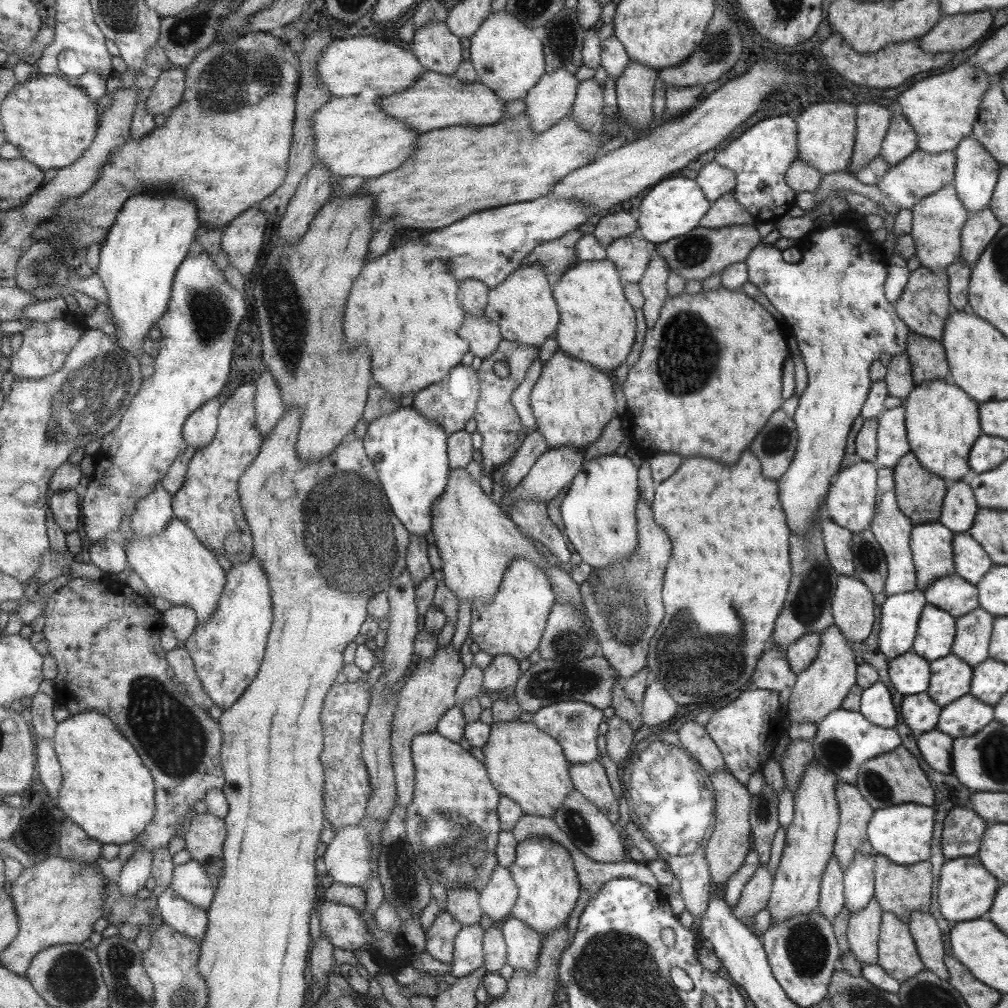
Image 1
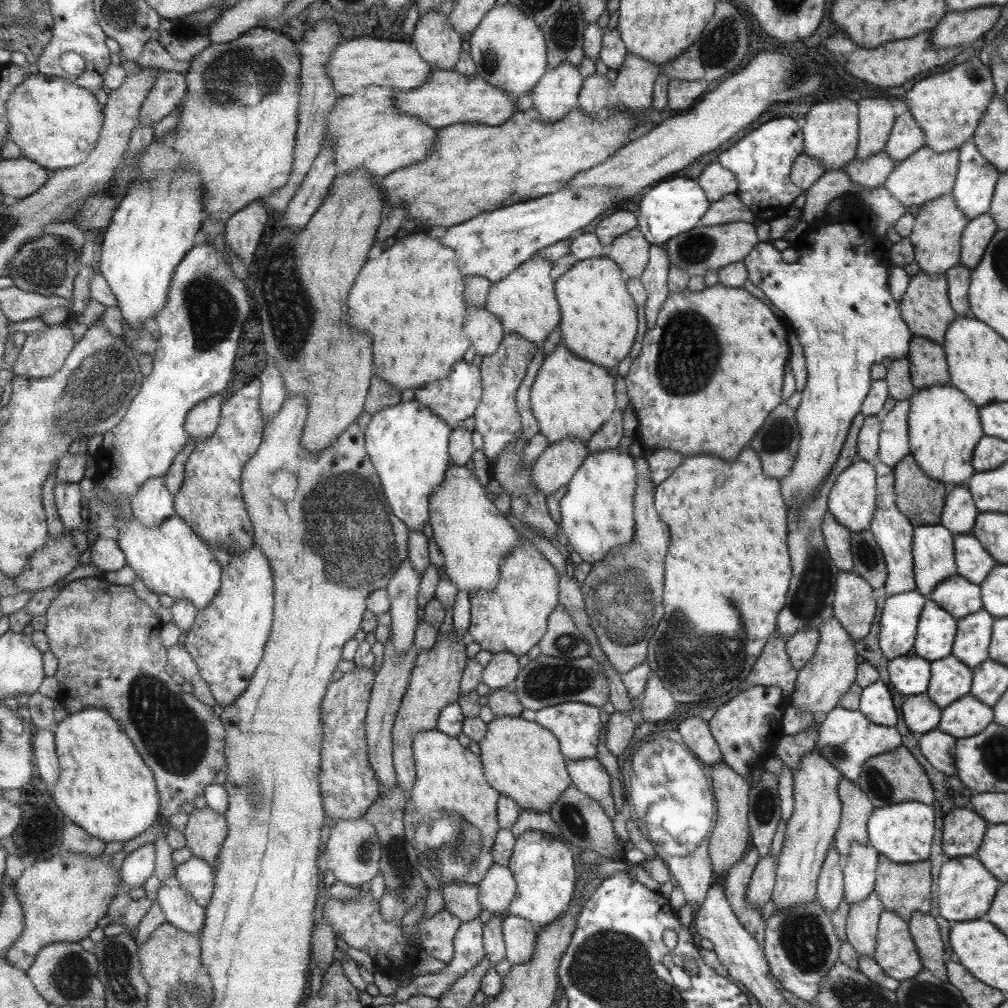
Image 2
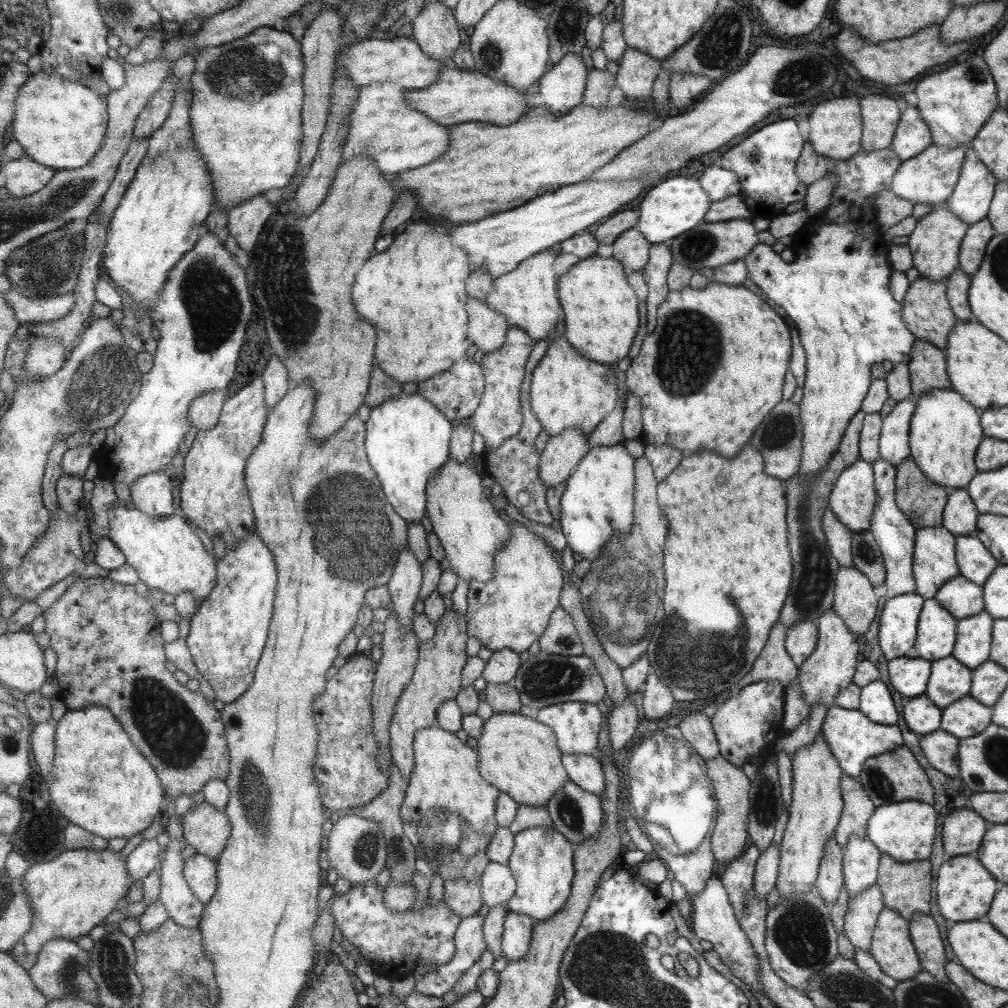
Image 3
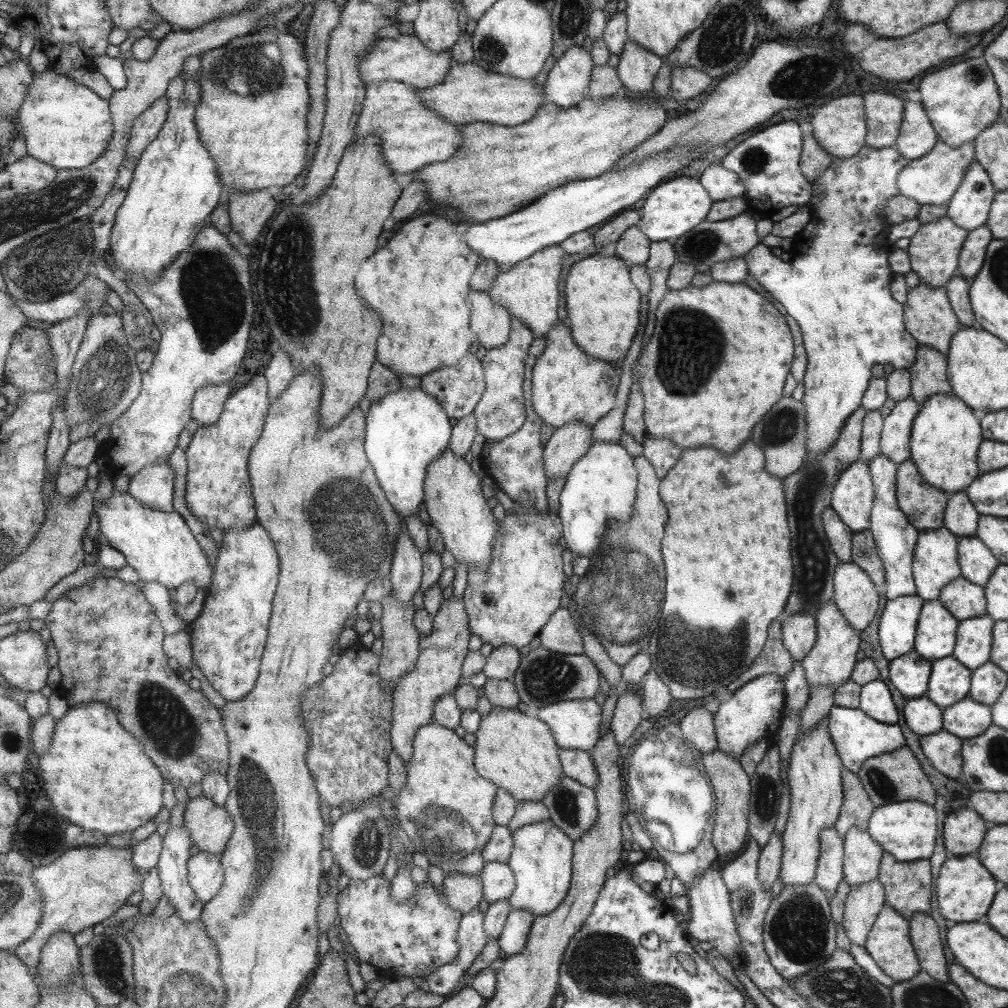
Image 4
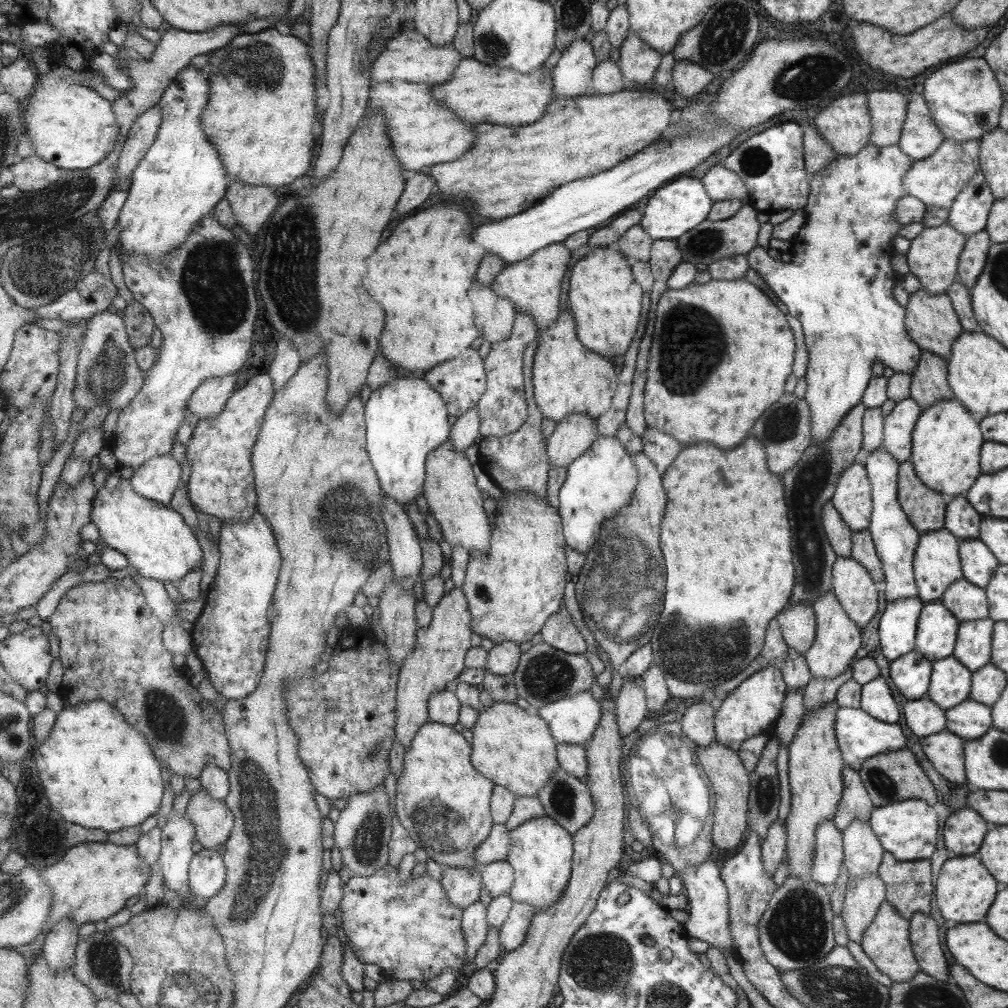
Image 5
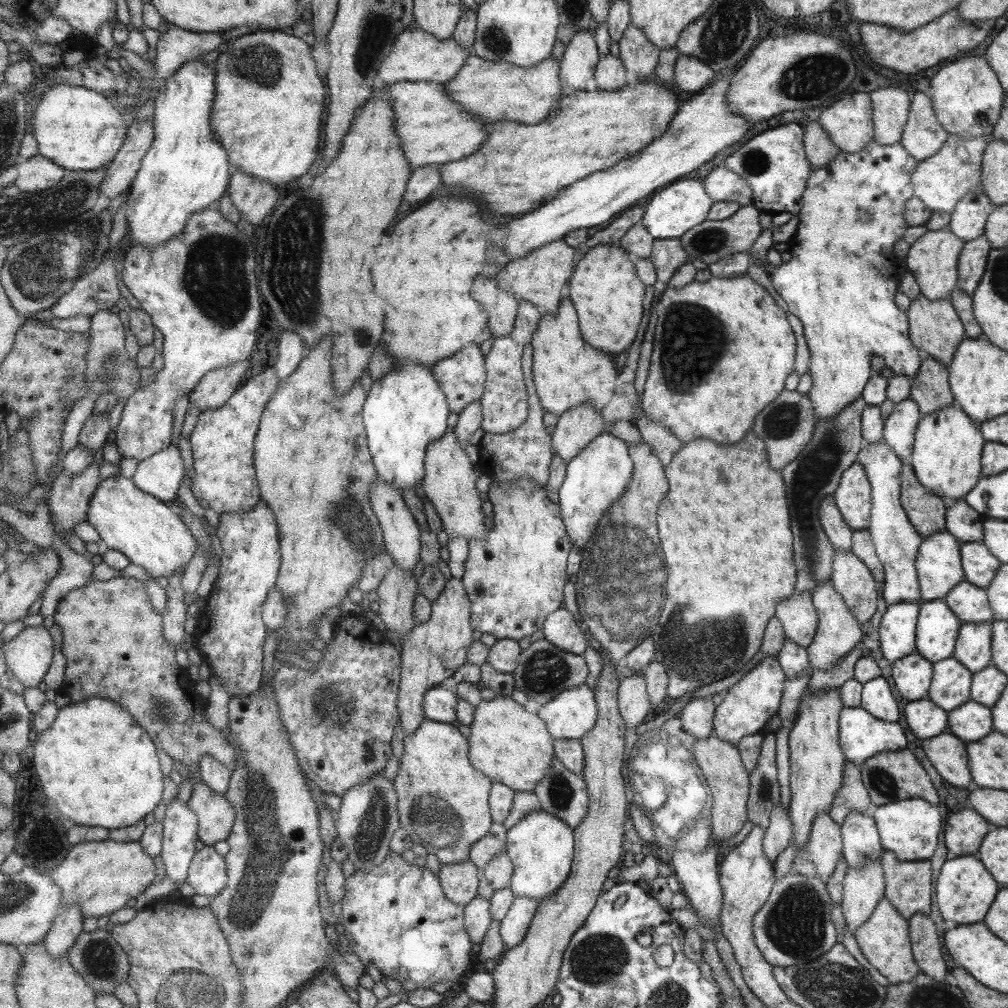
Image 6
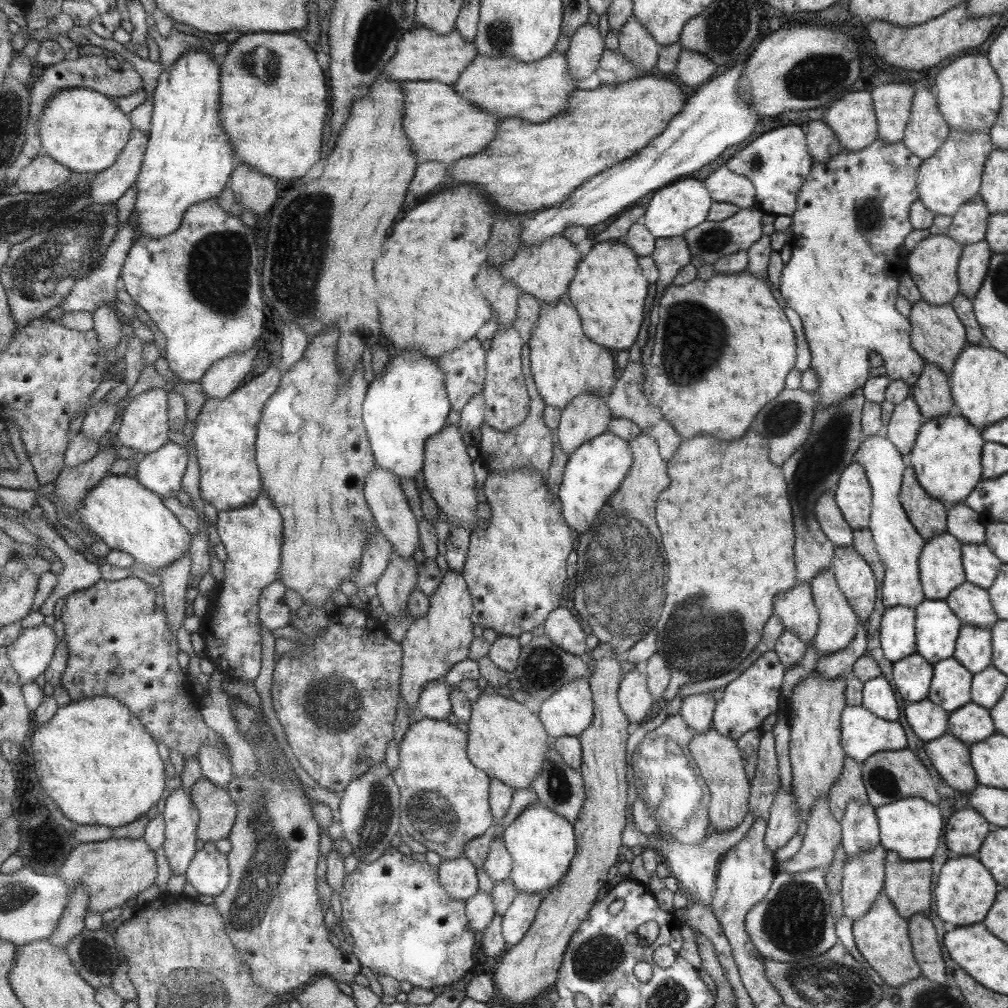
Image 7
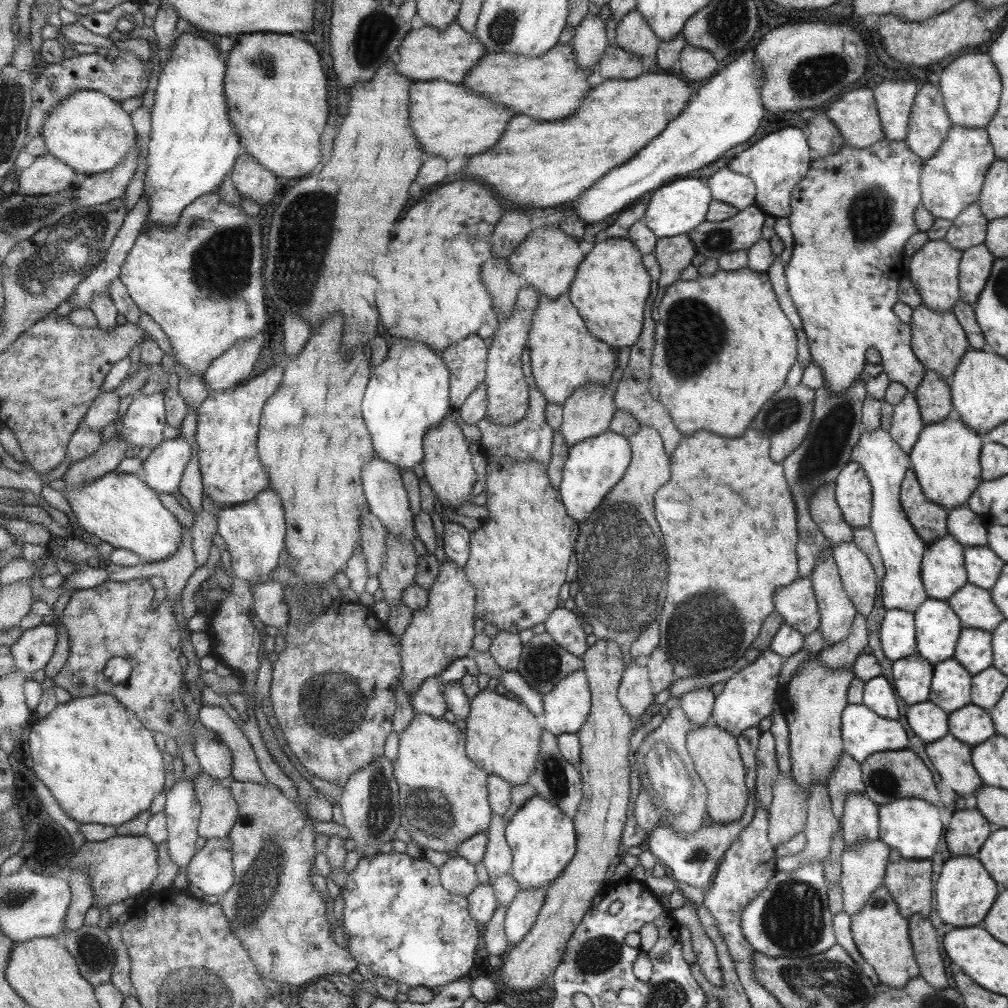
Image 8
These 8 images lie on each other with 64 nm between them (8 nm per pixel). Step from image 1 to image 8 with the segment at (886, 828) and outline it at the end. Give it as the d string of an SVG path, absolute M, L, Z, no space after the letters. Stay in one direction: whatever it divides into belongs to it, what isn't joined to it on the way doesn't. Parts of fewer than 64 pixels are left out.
M899 799L878 805L878 839L909 860L925 860L933 856L943 826L939 822L937 806L924 800Z

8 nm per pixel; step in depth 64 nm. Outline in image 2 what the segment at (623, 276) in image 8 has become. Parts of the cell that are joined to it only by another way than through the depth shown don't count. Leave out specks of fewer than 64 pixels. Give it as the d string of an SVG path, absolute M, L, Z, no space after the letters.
M605 256L577 261L556 278L555 296L562 308L560 342L576 357L613 368L630 354L637 328L635 301L627 292L623 274L615 262Z

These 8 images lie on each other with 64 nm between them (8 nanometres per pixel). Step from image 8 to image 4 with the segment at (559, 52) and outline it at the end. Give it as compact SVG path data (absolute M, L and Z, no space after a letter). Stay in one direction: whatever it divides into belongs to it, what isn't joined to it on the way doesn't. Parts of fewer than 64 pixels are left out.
M472 61L453 63L442 84L418 89L418 97L427 108L439 113L454 125L487 122L513 127L529 122L543 105L544 88L537 88L533 79L519 80L511 76L489 72Z

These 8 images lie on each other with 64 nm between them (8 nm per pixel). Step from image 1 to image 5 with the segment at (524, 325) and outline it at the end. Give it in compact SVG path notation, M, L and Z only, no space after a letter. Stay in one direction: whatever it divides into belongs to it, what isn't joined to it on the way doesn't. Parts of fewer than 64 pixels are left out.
M553 243L539 251L533 251L526 259L506 264L497 276L493 277L490 288L497 296L509 299L517 311L529 313L535 321L538 332L557 319L559 307L559 290L561 280L567 272L569 249L562 243Z

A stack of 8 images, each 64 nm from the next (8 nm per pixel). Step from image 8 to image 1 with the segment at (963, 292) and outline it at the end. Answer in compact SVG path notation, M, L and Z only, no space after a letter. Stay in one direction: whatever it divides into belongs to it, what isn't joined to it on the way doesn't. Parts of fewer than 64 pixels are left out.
M989 206L969 214L965 226L961 227L961 258L971 268L1000 228L1001 221L994 216Z

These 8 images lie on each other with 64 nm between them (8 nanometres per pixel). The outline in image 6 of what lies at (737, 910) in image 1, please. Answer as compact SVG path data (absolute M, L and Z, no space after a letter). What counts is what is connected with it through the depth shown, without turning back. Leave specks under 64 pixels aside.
M777 803L768 818L767 828L762 840L762 849L767 860L773 864L777 855L790 844L793 835L793 824L788 808Z

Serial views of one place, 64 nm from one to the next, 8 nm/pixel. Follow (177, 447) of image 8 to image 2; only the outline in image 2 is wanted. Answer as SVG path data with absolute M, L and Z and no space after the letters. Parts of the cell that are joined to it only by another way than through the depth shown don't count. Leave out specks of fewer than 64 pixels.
M147 479L139 492L131 497L132 516L145 528L155 528L173 516L173 496L163 486L163 479Z

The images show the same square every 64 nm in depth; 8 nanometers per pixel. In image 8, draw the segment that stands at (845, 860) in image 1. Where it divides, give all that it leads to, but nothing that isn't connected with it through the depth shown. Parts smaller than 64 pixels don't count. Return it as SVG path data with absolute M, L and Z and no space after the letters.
M843 752L838 758L838 766L827 775L825 785L828 790L832 813L839 820L845 810L847 796L865 792L861 765L850 754Z

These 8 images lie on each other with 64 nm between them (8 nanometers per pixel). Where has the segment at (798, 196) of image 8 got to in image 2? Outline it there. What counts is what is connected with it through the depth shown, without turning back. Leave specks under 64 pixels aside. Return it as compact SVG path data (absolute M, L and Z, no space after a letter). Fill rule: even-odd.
M881 151L867 160L854 158L841 169L848 176L850 182L856 186L879 188L884 186L886 179L896 167L896 163ZM847 192L842 197L845 200L845 207L840 214L827 215L812 224L812 229L805 236L807 246L798 250L801 256L795 262L784 262L772 243L765 241L755 244L742 260L746 268L747 281L754 284L775 308L779 308L793 326L799 344L803 346L803 356L807 362L806 383L800 391L801 397L795 413L801 433L798 456L794 460L791 472L783 480L779 480L779 484L783 484L785 504L789 504L793 498L795 510L799 510L805 502L814 499L823 484L822 480L833 468L846 440L851 420L861 412L863 399L870 392L871 364L881 362L883 358L892 361L908 358L910 340L913 338L913 333L901 317L898 301L890 296L889 280L892 264L888 248L883 246L884 239L875 234L872 213L863 210L857 203L857 199L860 199L858 194Z

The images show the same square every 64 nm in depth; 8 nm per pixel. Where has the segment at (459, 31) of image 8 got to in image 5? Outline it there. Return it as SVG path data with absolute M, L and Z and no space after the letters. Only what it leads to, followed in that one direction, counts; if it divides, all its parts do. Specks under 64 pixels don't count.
M403 30L399 36L387 41L386 51L379 55L370 71L371 84L388 82L390 80L401 80L413 84L425 84L435 86L444 84L461 62L459 51L452 43L445 46L431 45L425 36L421 36L414 30Z

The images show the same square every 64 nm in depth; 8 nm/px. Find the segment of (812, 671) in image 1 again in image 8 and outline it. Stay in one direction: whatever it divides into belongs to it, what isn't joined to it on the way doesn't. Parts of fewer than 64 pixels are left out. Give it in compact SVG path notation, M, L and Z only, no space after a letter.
M823 552L823 560L808 576L813 584L814 595L821 611L821 623L818 631L824 636L824 648L838 643L853 622L856 609L843 588L838 566L835 565L832 552Z

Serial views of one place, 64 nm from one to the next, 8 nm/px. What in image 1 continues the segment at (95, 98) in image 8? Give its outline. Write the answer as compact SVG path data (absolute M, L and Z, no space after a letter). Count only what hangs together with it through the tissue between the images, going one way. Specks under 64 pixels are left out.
M34 73L28 81L19 83L1 107L1 120L5 125L7 142L17 146L24 159L39 165L44 171L62 169L79 161L94 144L100 127L96 102L82 89L67 83L61 75Z

